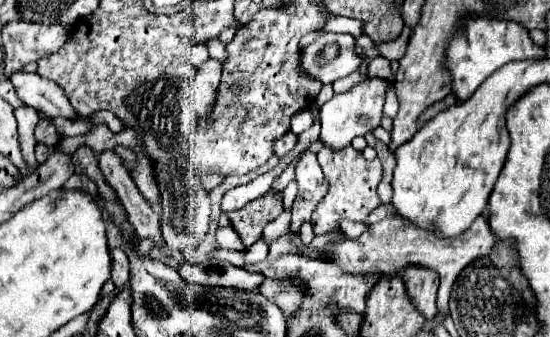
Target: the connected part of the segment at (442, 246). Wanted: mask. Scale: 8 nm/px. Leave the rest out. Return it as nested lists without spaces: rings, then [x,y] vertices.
[[[482,213],[480,217],[476,217],[476,221],[464,233],[460,233],[460,237],[436,237],[436,233],[424,233],[422,229],[416,229],[416,225],[404,227],[402,223],[404,221],[400,221],[400,217],[388,217],[380,223],[370,225],[370,229],[364,231],[358,239],[344,239],[342,243],[328,245],[324,253],[334,261],[338,261],[344,271],[360,275],[372,271],[378,271],[382,275],[398,273],[406,265],[422,265],[434,269],[440,275],[438,309],[448,311],[448,297],[456,277],[462,273],[462,269],[466,269],[466,265],[492,253],[494,245],[498,243],[498,237],[492,233],[488,225],[488,215]]]

